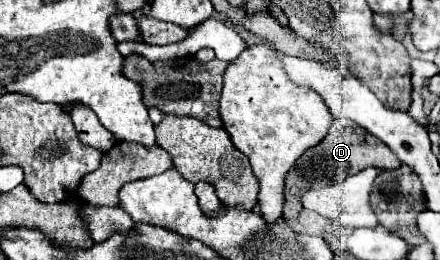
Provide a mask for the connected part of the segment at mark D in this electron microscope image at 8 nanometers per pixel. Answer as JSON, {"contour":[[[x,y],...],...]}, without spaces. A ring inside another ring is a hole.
{"contour":[[[333,121],[333,127],[329,129],[327,137],[315,145],[313,149],[305,151],[305,155],[301,155],[301,159],[297,159],[293,171],[289,171],[287,181],[285,181],[285,211],[283,211],[283,219],[297,219],[299,213],[303,211],[301,205],[301,195],[309,189],[319,189],[325,185],[331,185],[335,181],[341,181],[345,175],[355,175],[367,167],[377,167],[377,169],[397,169],[401,165],[401,161],[395,157],[395,153],[385,147],[385,143],[381,143],[379,139],[373,139],[371,135],[367,135],[365,129],[357,127],[351,121]]]}

